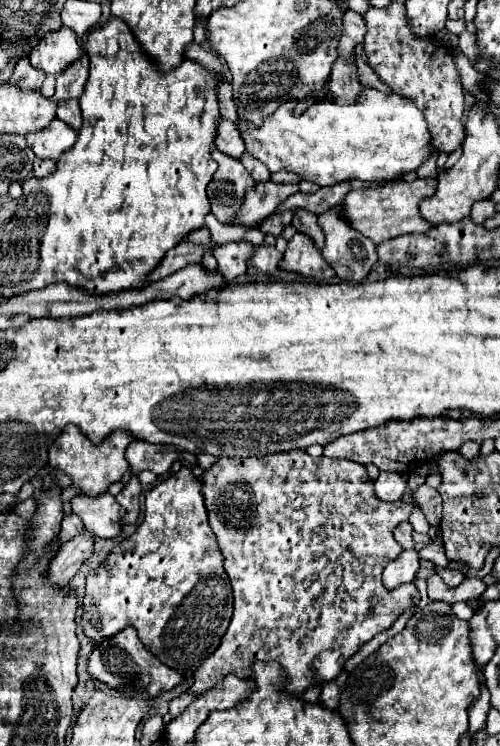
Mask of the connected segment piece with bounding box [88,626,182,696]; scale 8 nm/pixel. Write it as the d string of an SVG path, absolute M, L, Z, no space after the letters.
M132 626L120 630L112 638L104 638L94 646L94 650L88 656L88 672L96 680L108 684L110 688L122 688L124 684L140 682L140 690L144 688L152 696L170 690L178 682L182 682L182 674L174 668L168 668L166 664L160 664L160 660L138 640L136 630Z

